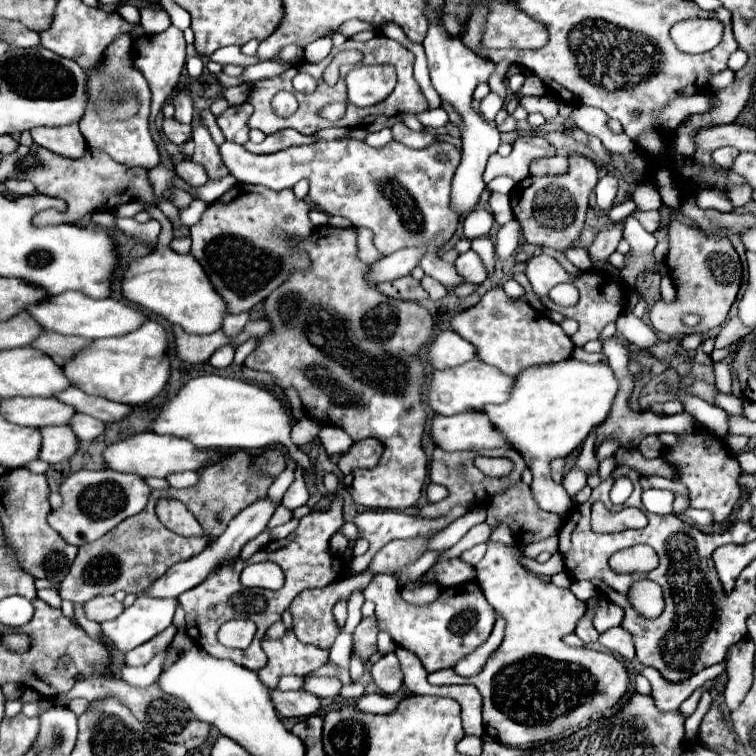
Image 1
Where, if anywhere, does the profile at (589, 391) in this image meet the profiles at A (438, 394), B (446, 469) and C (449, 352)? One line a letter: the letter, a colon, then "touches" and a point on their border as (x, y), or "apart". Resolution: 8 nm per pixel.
A: touches (504, 400)
B: touches (519, 454)
C: apart

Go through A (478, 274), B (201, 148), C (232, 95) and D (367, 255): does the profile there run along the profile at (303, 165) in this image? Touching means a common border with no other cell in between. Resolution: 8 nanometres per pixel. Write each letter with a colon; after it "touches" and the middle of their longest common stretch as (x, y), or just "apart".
A: touches (457, 273)
B: touches (222, 160)
C: apart
D: touches (372, 238)

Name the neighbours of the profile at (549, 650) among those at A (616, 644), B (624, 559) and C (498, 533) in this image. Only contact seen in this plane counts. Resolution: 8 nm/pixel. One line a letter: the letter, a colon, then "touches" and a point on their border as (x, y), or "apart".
A: touches (614, 654)
B: apart
C: touches (502, 542)

